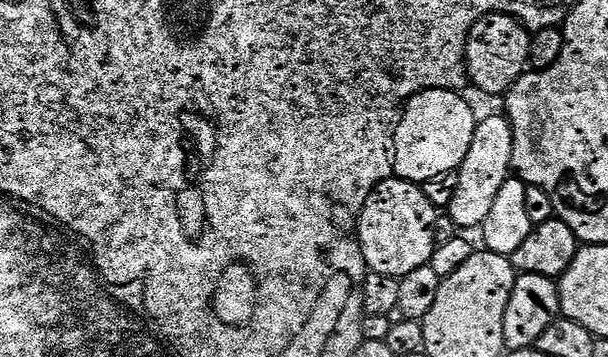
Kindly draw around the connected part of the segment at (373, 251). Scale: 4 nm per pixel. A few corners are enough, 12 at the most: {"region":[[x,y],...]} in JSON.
{"region":[[417,184],[376,186],[358,216],[367,269],[429,265],[439,209]]}

